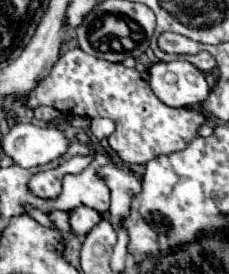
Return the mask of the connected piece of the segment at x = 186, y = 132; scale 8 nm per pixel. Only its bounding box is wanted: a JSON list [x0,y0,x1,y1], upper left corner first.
[25,48,205,164]

